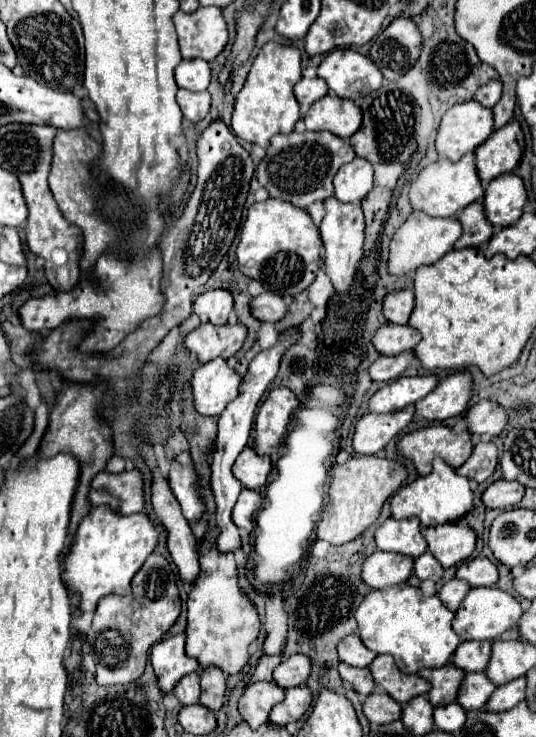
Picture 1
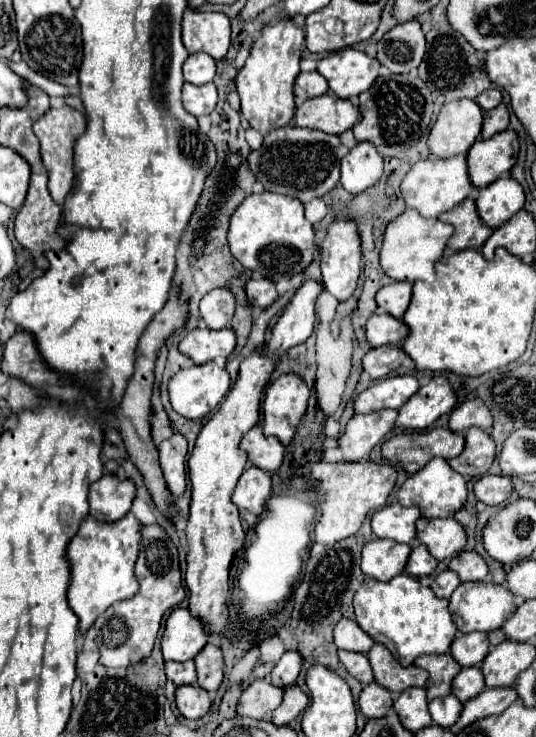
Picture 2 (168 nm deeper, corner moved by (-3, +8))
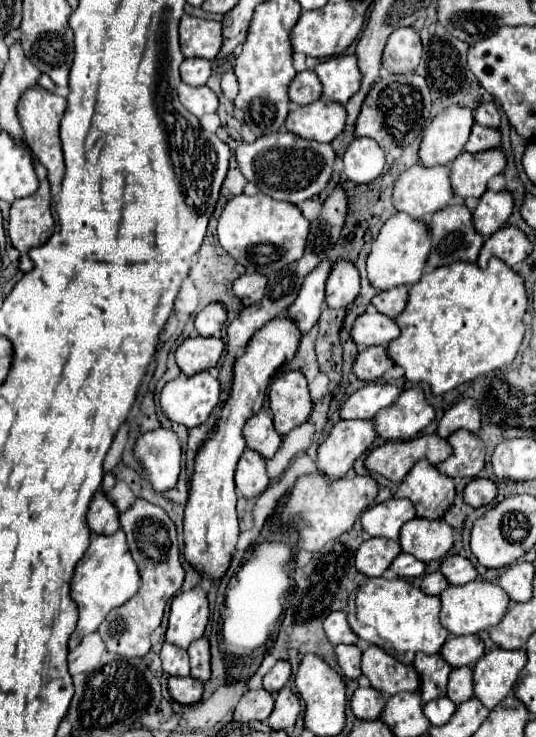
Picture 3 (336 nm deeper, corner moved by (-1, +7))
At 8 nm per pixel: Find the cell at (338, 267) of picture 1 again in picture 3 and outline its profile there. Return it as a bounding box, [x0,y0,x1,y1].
[326,261,360,309]

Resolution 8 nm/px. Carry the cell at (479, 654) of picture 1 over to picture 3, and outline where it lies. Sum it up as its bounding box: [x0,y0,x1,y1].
[440,635,484,667]

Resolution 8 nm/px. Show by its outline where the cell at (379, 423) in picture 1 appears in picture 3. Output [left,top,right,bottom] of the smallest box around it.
[318,421,376,479]

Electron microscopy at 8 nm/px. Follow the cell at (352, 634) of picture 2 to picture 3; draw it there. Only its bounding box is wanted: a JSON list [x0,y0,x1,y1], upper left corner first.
[324,611,358,645]

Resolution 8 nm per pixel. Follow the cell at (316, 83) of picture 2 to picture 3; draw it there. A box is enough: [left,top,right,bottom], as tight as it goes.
[288,69,322,105]

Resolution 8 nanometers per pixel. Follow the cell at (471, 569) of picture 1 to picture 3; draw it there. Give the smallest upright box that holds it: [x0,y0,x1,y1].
[440,555,478,585]

